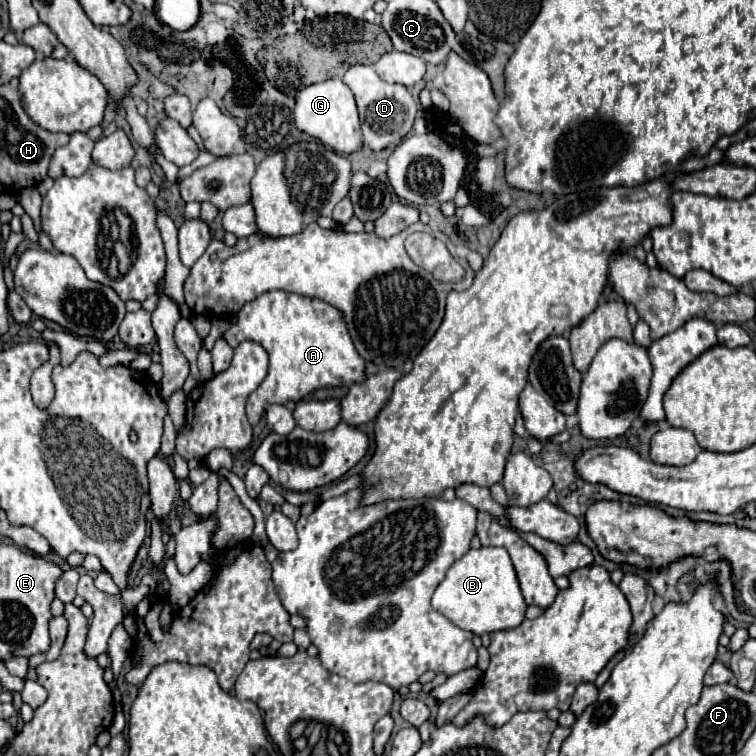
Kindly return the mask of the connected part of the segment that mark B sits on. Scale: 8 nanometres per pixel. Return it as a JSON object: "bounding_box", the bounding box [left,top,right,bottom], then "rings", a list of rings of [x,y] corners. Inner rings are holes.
{"bounding_box":[433,547,527,635],"rings":[[[479,547],[469,549],[457,559],[445,579],[433,593],[433,609],[445,615],[457,627],[475,635],[493,633],[499,629],[513,629],[525,619],[527,603],[521,595],[515,569],[509,553],[503,547]]]}

